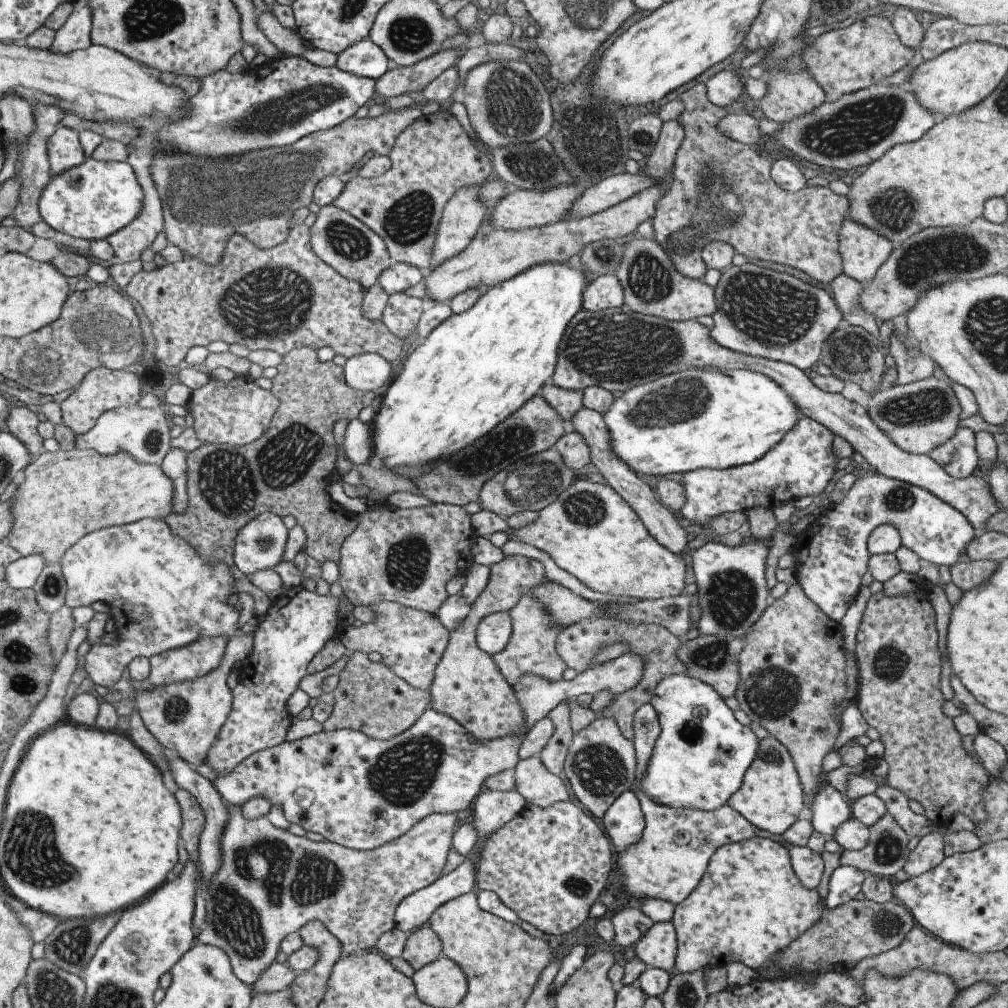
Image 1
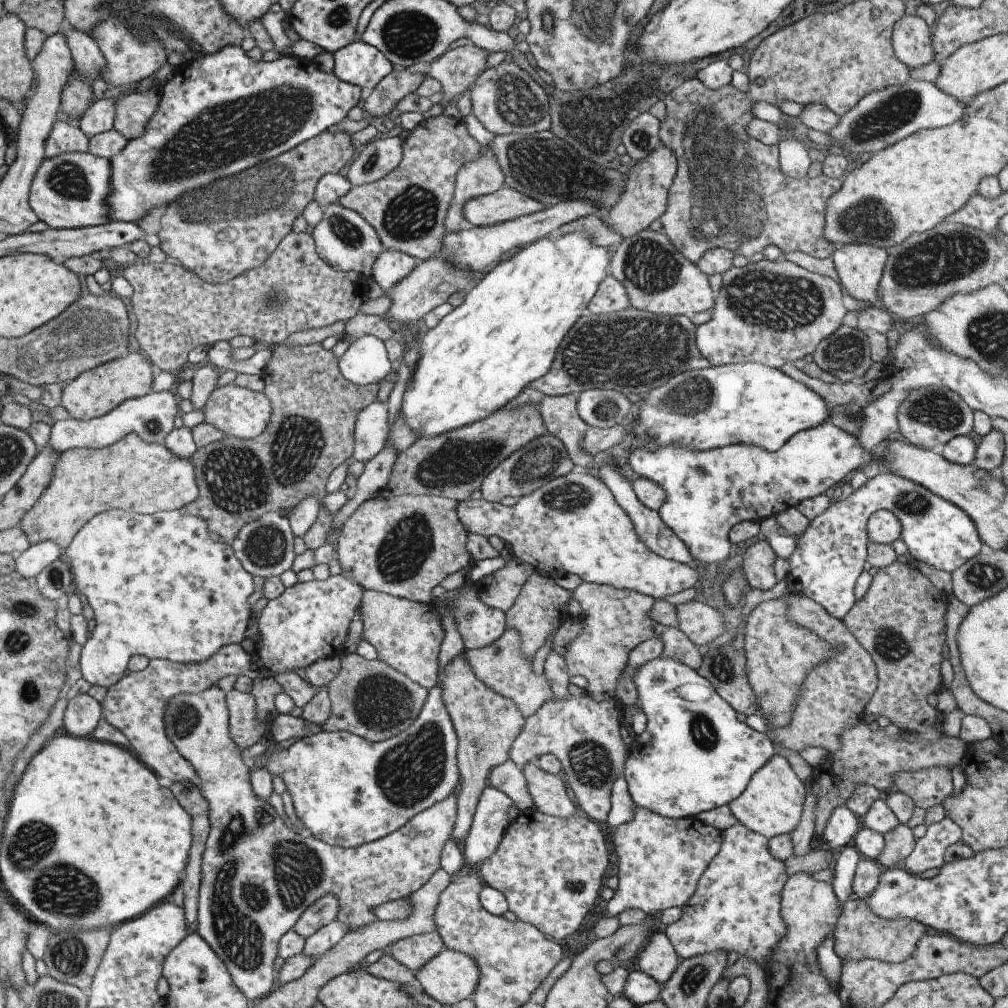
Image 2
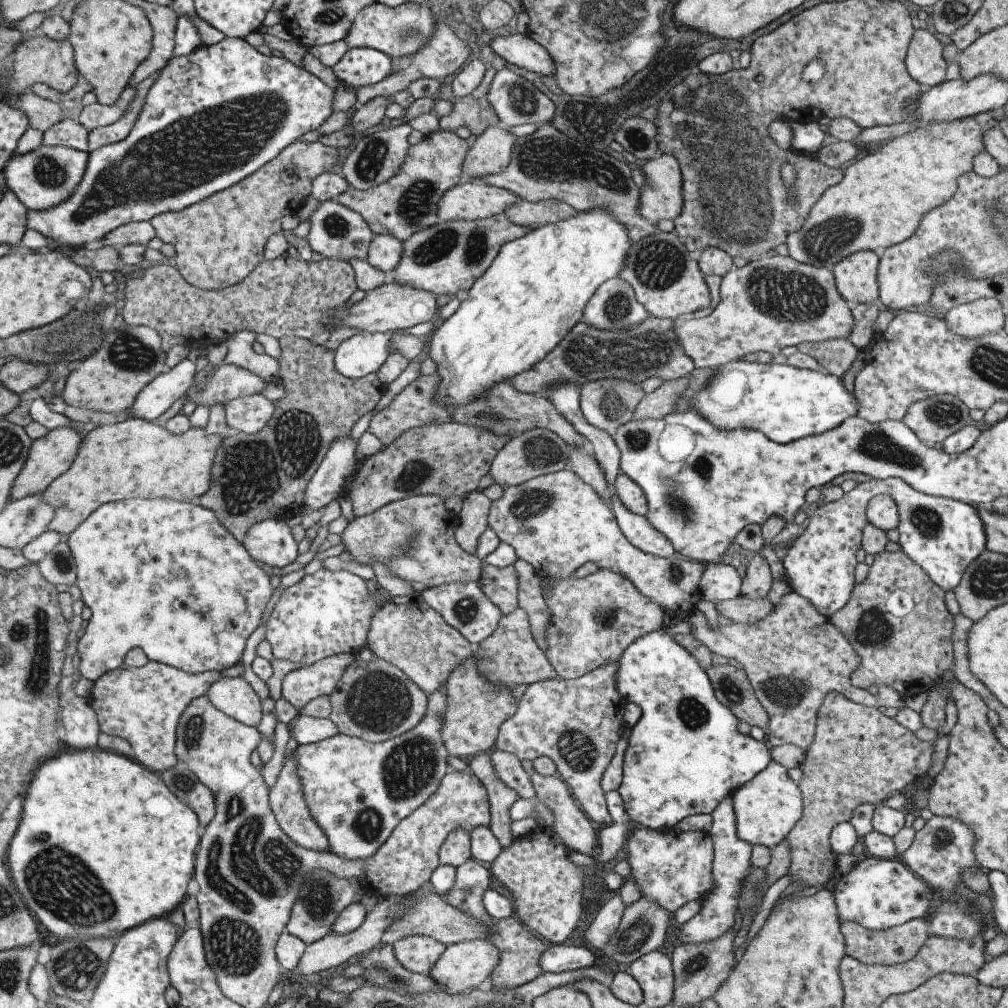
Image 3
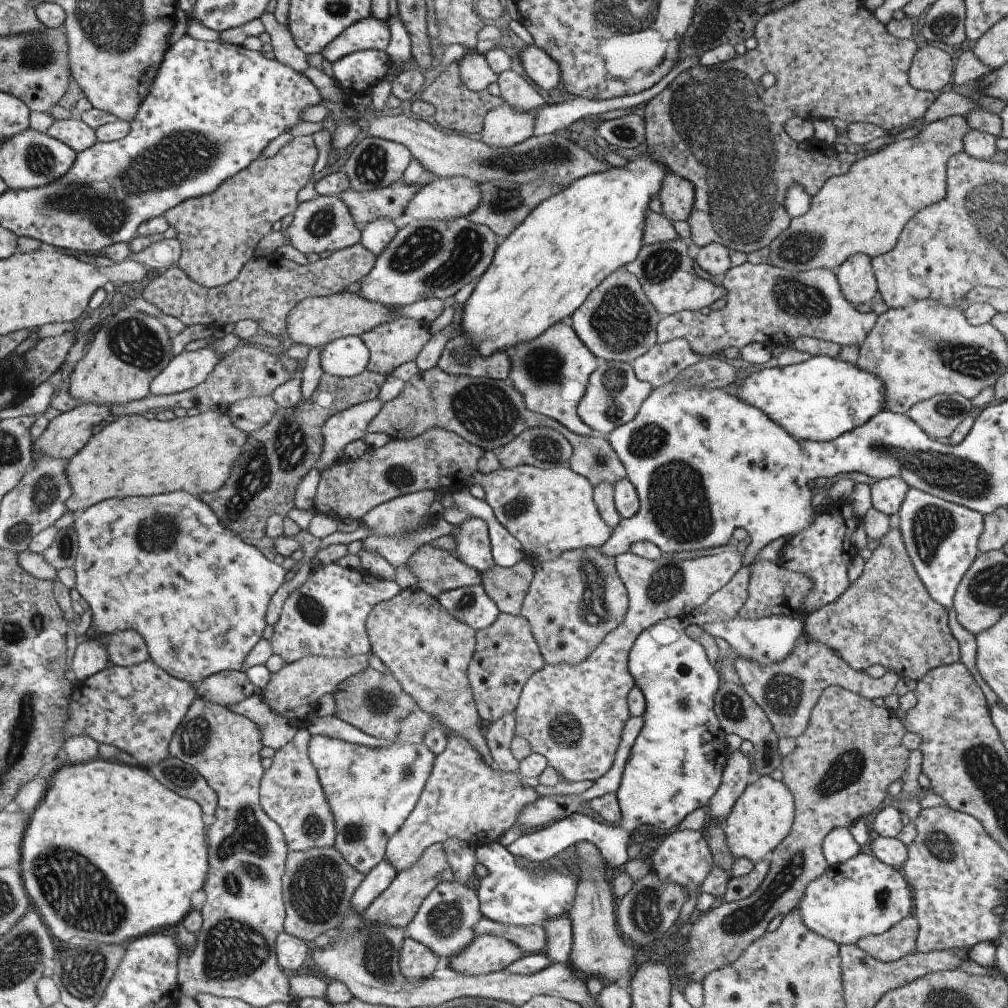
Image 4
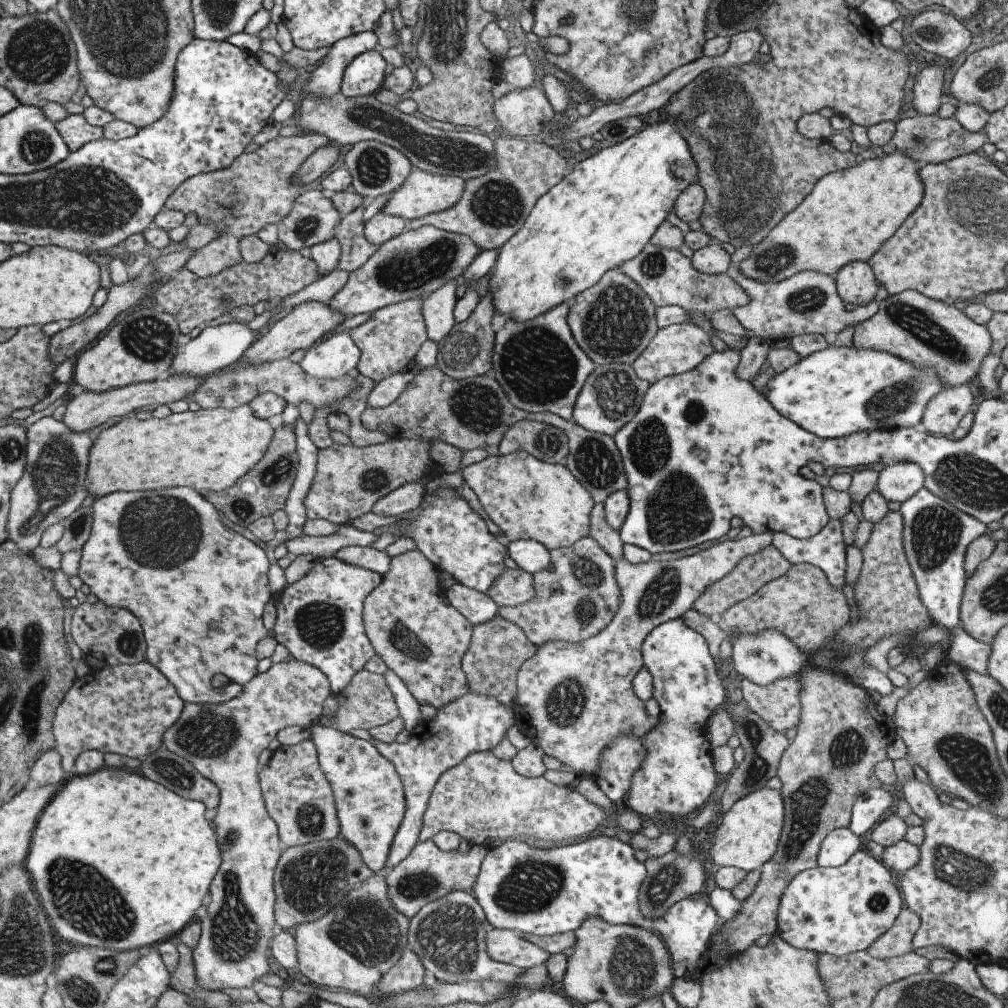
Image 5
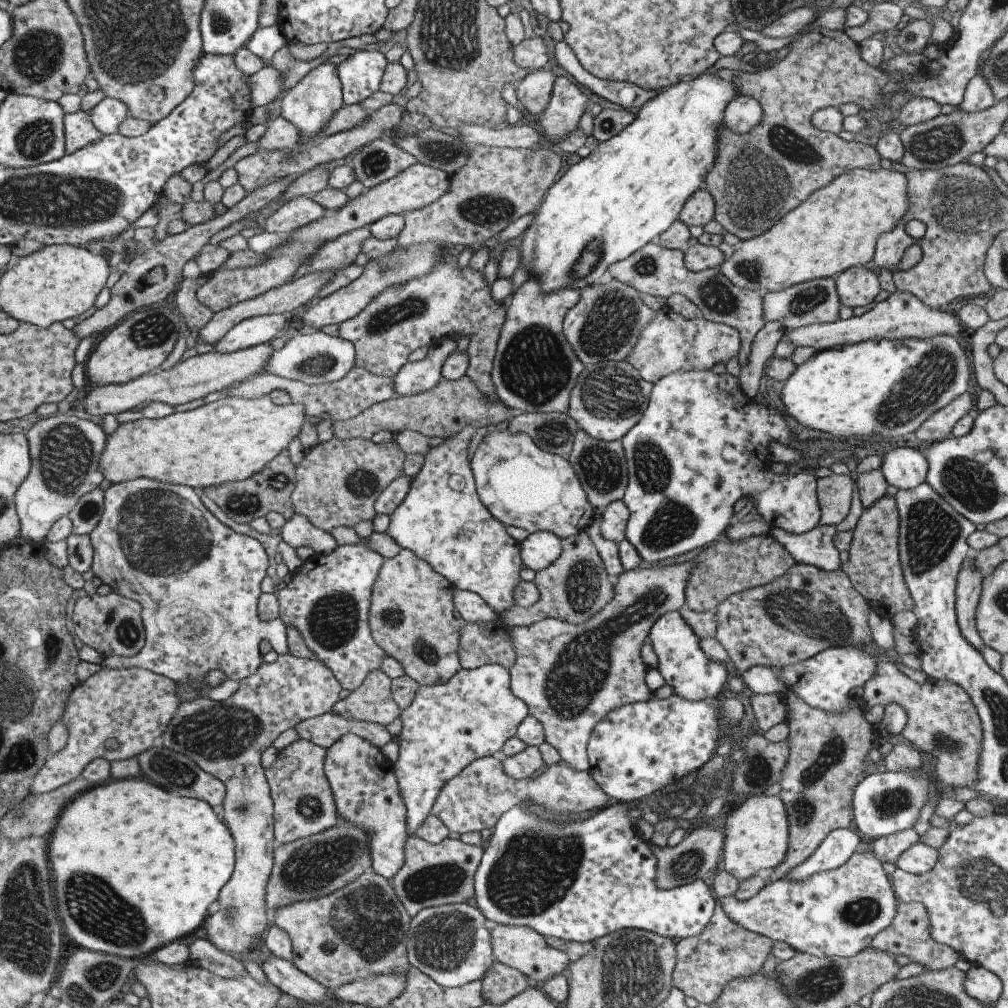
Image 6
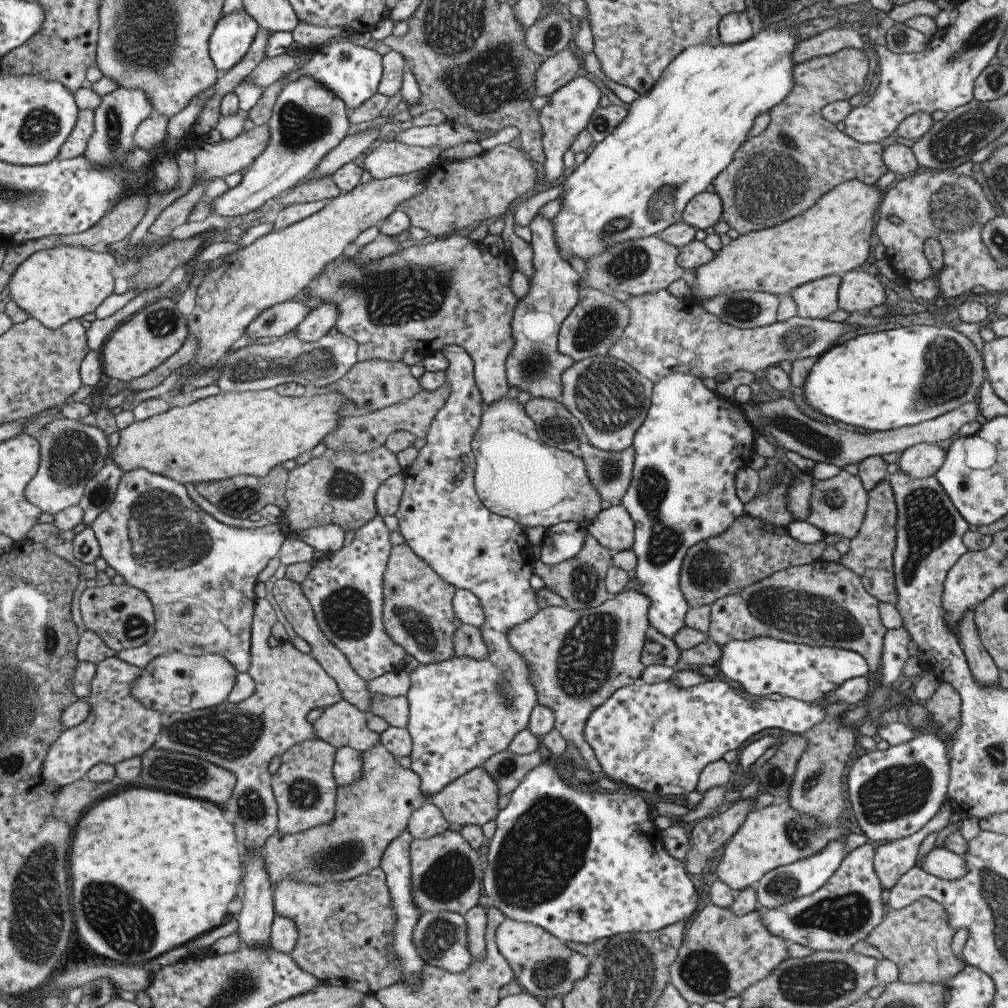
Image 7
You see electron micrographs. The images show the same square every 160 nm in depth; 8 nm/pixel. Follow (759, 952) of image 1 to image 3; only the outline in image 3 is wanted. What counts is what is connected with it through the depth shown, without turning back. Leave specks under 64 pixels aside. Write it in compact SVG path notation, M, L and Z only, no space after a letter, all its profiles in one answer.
M725 796L716 808L709 814L711 818L711 827L707 832L713 848L713 884L711 888L705 892L703 898L699 898L701 908L699 914L691 920L687 920L681 928L679 928L679 940L682 944L699 944L699 942L707 942L725 934L734 924L733 916L735 916L735 907L737 907L737 896L741 890L741 882L745 880L745 876L751 872L749 864L749 852L752 846L743 840L737 840L735 834L735 822L733 806L731 803L732 796Z

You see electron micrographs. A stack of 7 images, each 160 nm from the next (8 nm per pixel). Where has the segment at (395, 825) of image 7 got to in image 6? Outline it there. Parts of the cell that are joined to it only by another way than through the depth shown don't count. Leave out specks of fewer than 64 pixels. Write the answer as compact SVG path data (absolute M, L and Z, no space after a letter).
M340 819L337 825L320 833L276 844L273 854L264 900L269 913L291 903L327 896L371 869L368 835L361 827L343 823Z

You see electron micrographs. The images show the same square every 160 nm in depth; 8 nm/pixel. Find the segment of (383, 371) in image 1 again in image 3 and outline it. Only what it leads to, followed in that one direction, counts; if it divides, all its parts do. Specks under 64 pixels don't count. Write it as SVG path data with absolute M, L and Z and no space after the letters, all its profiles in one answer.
M360 332L343 340L333 352L336 372L349 379L359 379L376 373L387 359L391 332Z

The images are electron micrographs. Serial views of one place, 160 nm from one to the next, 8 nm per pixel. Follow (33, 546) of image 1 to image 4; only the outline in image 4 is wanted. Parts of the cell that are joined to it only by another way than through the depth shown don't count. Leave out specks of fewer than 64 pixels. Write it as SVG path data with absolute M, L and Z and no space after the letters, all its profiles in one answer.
M189 413L183 418L159 421L126 415L109 422L69 458L65 476L71 494L65 511L85 511L105 498L152 496L185 490L193 496L217 492L227 480L233 462L245 448L247 433L233 426L226 413Z

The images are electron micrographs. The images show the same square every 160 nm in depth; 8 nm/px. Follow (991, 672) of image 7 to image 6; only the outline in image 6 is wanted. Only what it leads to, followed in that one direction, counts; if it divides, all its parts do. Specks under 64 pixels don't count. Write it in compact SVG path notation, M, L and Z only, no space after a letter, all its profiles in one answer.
M970 552L970 555L964 558L957 573L954 609L960 633L980 654L983 644L976 631L974 614L980 595L982 576L978 574L976 566L972 565L973 556L975 553Z

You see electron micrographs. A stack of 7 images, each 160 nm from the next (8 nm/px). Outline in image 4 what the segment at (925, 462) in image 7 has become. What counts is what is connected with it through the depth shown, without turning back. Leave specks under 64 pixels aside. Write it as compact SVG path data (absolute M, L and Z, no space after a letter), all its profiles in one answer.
M889 476L871 484L870 489L871 507L883 514L891 515L898 513L909 486L905 480Z

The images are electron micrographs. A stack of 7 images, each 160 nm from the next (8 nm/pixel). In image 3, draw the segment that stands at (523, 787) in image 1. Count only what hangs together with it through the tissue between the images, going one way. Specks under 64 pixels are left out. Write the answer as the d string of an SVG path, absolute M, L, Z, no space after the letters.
M521 760L520 764L529 776L537 800L543 802L543 804L547 804L547 806L553 810L553 812L551 812L553 818L555 818L552 828L553 832L561 838L561 842L569 847L569 850L593 857L595 852L597 852L597 849L601 848L598 844L600 834L596 832L593 823L585 817L585 814L574 802L574 799L572 798L570 791L567 790L567 786L564 782L556 775L540 776L537 772L533 772L532 762L529 760Z

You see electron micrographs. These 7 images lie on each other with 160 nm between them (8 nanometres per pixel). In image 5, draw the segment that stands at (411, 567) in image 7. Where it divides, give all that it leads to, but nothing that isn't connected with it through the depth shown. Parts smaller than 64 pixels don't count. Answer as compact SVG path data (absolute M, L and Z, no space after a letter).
M417 549L390 558L389 570L381 582L365 597L362 623L375 655L405 684L411 696L421 705L440 709L466 692L468 684L460 667L463 653L469 646L472 624L447 602L438 586L438 569Z

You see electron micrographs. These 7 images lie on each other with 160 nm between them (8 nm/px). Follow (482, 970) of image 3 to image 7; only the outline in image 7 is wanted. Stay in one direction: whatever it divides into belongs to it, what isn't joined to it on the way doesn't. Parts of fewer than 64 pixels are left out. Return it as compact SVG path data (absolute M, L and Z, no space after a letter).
M505 917L495 929L494 941L517 984L541 1004L551 997L561 998L588 970L589 958L573 952L564 941L531 923Z

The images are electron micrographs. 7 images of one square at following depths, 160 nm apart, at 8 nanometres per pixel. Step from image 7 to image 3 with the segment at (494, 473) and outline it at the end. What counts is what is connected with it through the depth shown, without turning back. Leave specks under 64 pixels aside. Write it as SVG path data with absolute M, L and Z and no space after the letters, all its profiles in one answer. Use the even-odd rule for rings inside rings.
M568 468L529 478L517 486L505 486L501 498L491 502L486 522L488 528L495 532L497 539L509 544L515 550L515 556L529 564L540 578L565 578L585 562L593 562L597 569L605 568L623 576L643 598L657 604L662 613L677 616L682 621L702 599L698 586L699 582L704 580L705 568L701 564L681 558L655 557L637 550L623 537L610 506L605 506L593 492L593 488L583 483ZM607 660L603 666L579 678L555 678L529 684L513 716L499 726L494 743L519 761L532 762L539 756L549 758L559 772L557 776L569 787L574 802L594 826L615 825L599 780L613 758L624 727L622 715L627 702L617 692L617 664L615 660Z

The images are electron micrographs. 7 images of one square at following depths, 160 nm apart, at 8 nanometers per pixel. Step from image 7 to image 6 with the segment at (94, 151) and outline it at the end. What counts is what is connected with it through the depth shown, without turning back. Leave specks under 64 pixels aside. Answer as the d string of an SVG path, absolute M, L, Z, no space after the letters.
M103 97L89 112L93 126L102 135L117 133L117 127L128 116L126 106L120 101Z

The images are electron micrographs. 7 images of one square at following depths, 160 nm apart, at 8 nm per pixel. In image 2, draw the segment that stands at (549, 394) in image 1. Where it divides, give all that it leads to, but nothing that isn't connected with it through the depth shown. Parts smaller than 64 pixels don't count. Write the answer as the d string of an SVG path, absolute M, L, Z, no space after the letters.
M576 394L562 396L543 396L536 405L543 427L549 435L561 440L571 460L571 464L579 470L593 469L593 456L581 448L583 434L588 425L581 420L576 412Z

